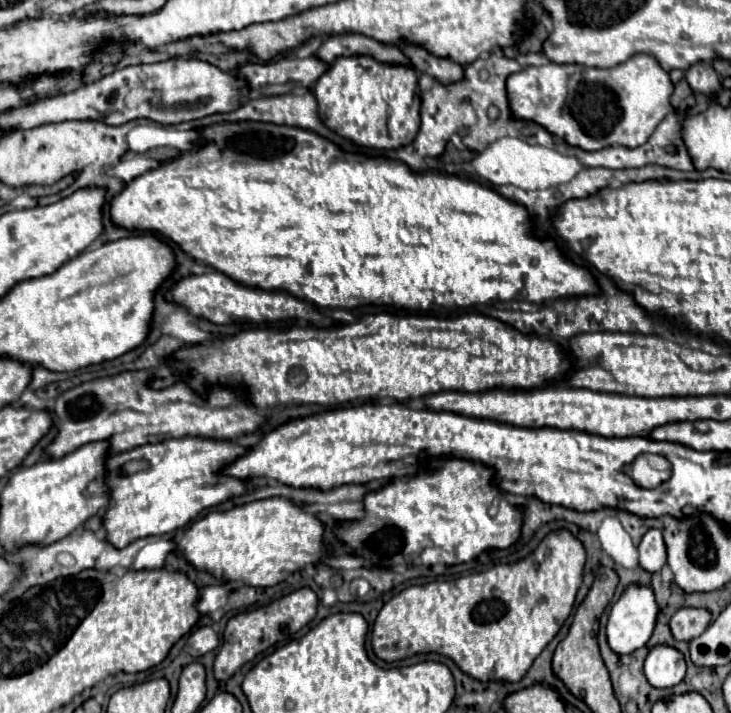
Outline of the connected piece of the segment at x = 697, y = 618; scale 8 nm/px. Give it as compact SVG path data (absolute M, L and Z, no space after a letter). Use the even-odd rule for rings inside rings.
M683 607L671 617L671 631L679 641L691 641L699 637L711 623L711 613L707 609Z

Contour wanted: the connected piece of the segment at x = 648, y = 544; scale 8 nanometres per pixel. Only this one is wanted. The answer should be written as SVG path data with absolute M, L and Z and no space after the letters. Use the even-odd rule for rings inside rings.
M647 529L639 543L639 565L645 571L661 571L667 563L667 549L663 545L663 535L659 529Z

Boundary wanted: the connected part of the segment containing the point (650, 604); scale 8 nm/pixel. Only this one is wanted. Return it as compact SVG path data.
M629 585L623 595L617 599L617 603L611 607L609 613L609 621L607 621L607 641L611 645L611 649L619 655L627 655L633 653L635 649L643 647L655 627L657 621L657 601L655 601L655 593L649 585Z

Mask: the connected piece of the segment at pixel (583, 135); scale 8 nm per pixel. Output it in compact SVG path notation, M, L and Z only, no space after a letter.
M635 55L611 69L585 65L527 67L507 79L509 105L517 119L535 121L555 137L585 151L611 145L639 147L655 131L659 121L673 111L669 97L673 83L651 55Z

